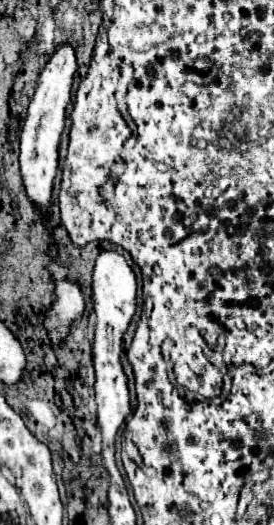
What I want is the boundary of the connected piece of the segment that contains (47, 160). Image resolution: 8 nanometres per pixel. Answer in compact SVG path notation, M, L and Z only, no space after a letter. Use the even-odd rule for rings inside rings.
M60 43L56 51L48 57L44 69L40 71L36 93L30 101L28 107L28 117L20 135L20 169L24 177L24 187L26 193L42 213L46 213L46 207L50 203L50 193L52 193L52 181L58 169L58 143L60 143L60 133L64 129L64 119L66 119L66 105L70 103L70 89L72 89L72 79L78 69L76 63L76 51L70 43Z

